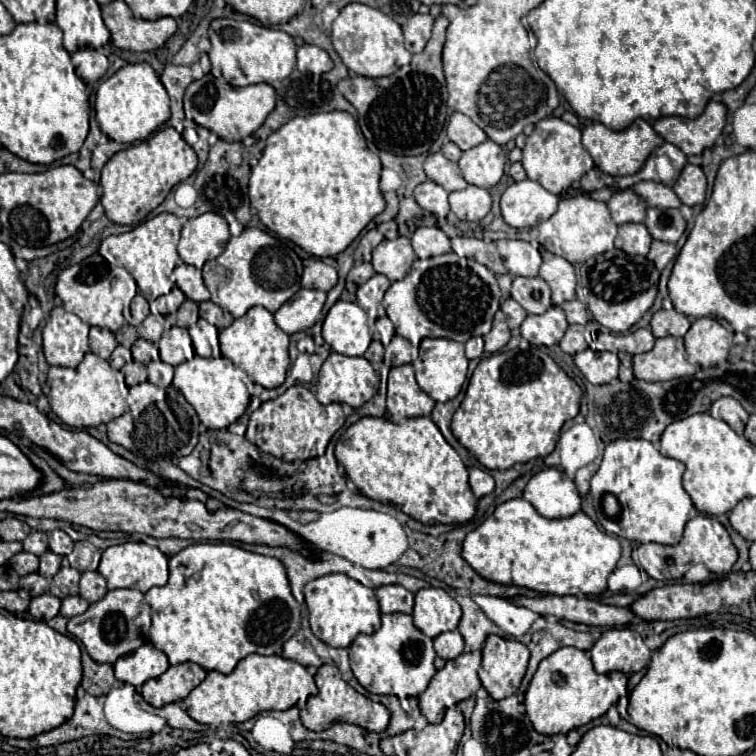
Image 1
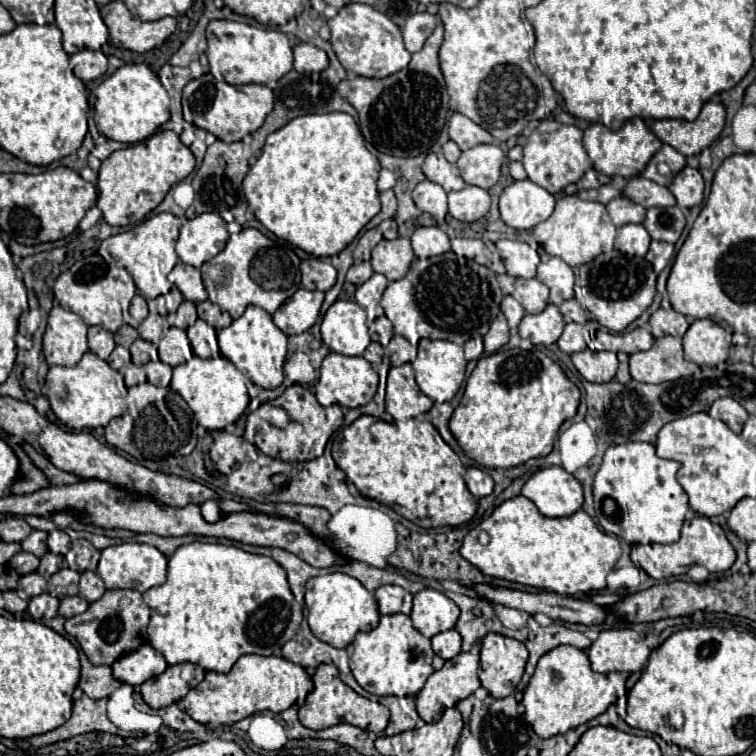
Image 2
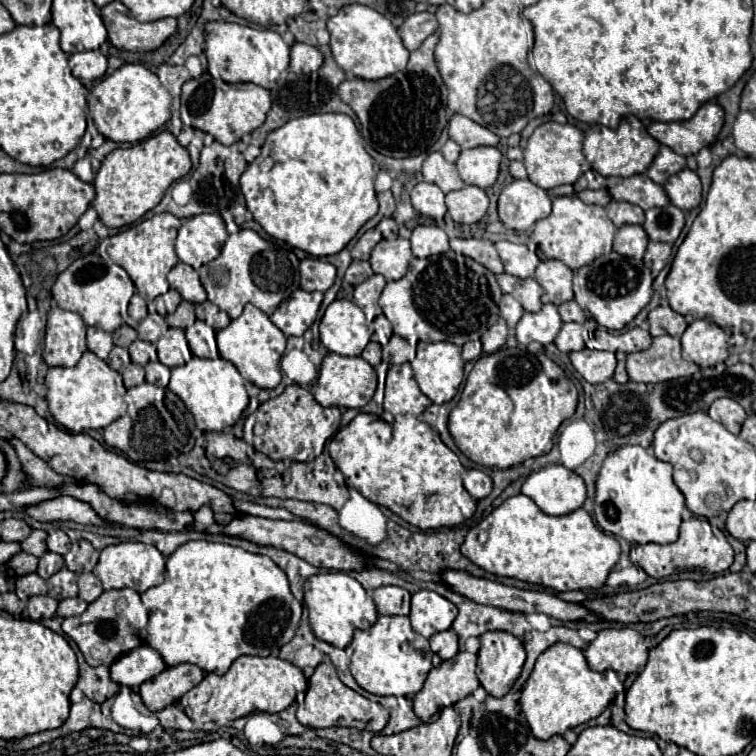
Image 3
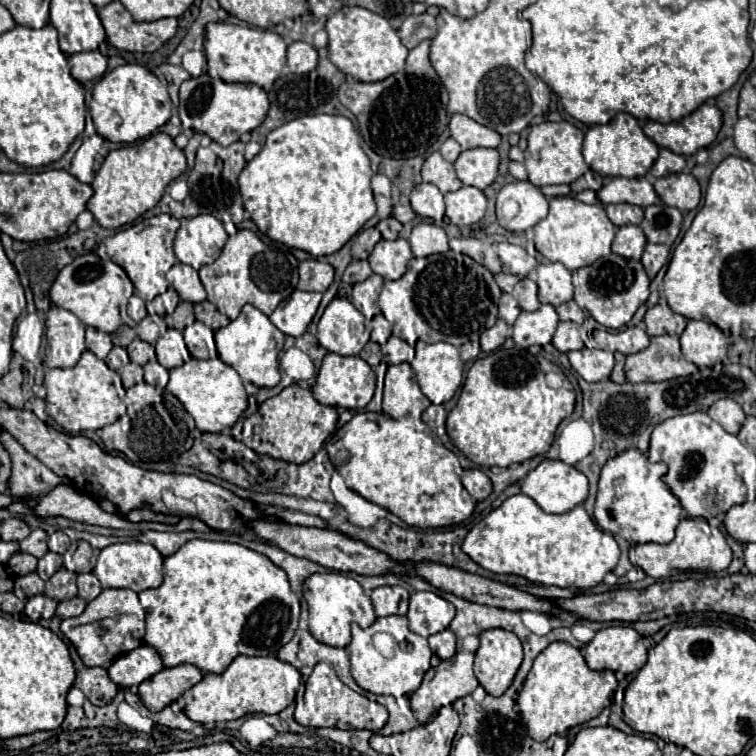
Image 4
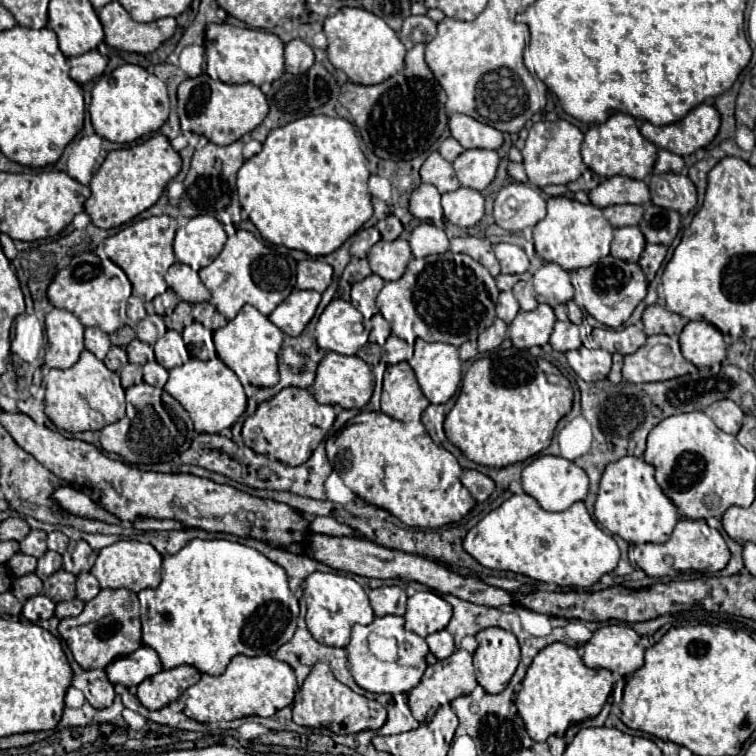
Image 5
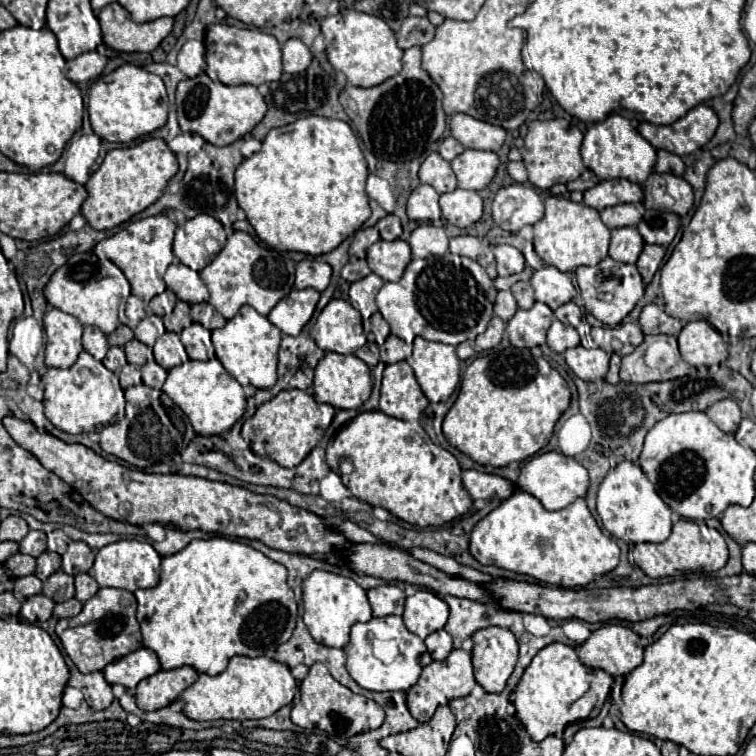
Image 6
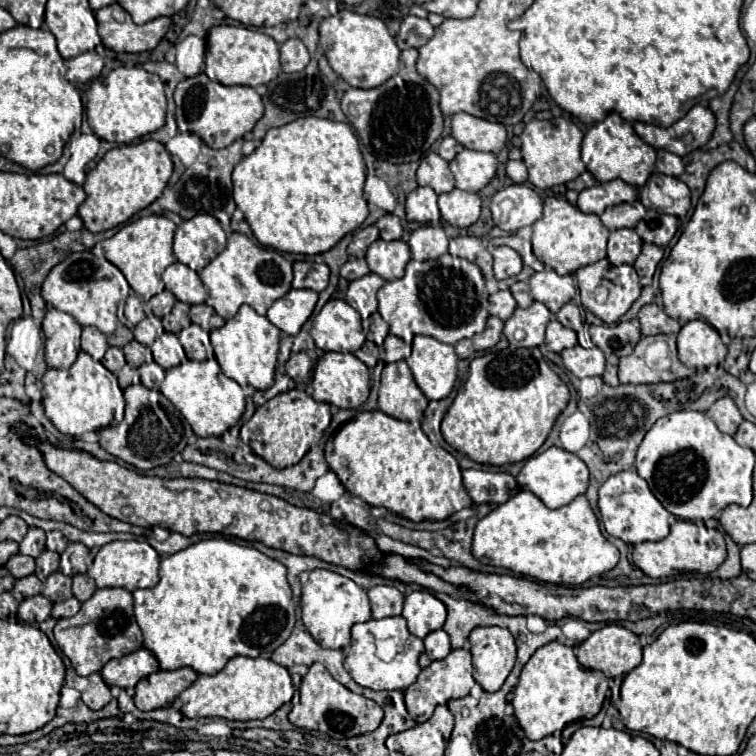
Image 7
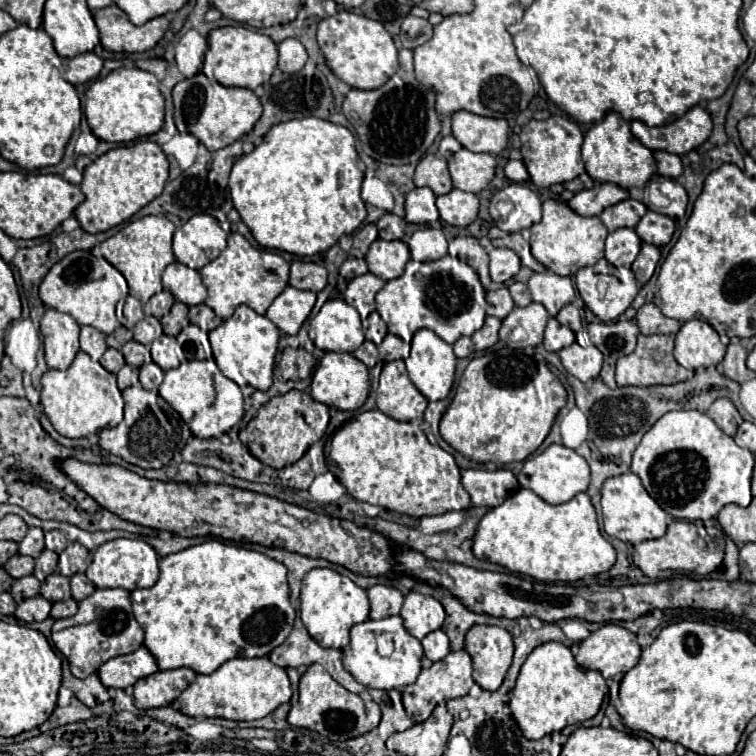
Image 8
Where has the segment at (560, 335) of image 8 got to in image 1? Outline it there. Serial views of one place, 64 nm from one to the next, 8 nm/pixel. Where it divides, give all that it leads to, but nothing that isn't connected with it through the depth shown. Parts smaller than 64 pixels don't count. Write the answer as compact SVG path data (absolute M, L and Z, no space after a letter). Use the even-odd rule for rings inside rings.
M578 324L568 326L564 338L560 340L560 348L562 348L566 354L576 354L576 352L586 350L588 344L586 344L586 340L584 340L584 326L578 326Z

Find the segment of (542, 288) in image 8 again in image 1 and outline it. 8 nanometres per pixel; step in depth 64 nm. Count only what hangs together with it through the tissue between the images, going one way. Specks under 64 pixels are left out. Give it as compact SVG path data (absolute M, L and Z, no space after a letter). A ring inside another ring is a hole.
M552 256L540 266L540 276L552 288L552 302L556 306L576 298L576 272L568 260Z

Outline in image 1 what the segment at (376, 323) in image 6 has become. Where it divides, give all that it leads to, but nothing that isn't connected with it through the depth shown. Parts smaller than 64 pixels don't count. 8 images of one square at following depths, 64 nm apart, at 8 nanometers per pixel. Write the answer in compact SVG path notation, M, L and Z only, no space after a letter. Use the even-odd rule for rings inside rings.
M388 316L378 318L375 323L376 326L374 326L374 333L372 335L373 340L380 341L384 346L387 346L395 334L394 325Z

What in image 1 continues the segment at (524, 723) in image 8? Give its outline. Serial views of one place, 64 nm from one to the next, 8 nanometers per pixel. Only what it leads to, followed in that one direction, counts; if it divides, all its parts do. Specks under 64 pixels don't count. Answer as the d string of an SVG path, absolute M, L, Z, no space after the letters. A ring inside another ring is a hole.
M560 648L544 658L526 690L526 716L530 718L536 732L568 734L570 730L592 722L608 712L620 697L628 695L628 676L622 672L598 674L592 666L588 652L578 648Z

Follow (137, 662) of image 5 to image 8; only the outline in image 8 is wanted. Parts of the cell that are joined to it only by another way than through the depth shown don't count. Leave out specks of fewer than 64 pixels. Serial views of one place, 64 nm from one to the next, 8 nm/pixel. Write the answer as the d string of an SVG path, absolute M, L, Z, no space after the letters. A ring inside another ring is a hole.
M142 646L132 654L116 656L104 662L98 670L98 676L106 688L128 688L134 686L140 678L158 672L156 658Z

